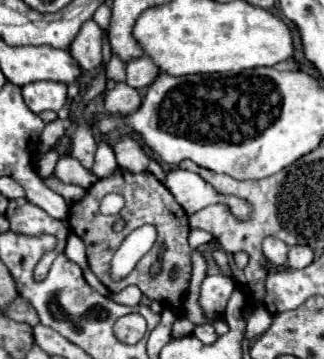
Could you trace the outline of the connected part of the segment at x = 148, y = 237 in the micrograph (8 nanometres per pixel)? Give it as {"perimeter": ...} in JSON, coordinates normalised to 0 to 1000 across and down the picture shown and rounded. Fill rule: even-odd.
{"perimeter":[[[438,627],[420,643],[407,643],[370,682],[370,694],[358,699],[352,721],[346,721],[346,772],[352,777],[377,777],[389,772],[414,738],[469,694],[481,671],[481,638],[469,638],[469,627]]]}

